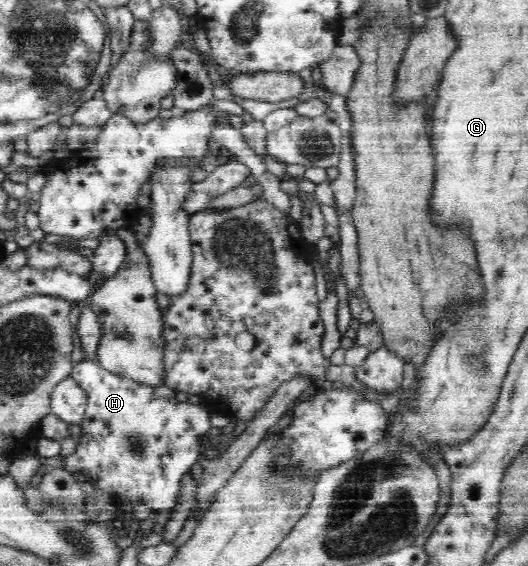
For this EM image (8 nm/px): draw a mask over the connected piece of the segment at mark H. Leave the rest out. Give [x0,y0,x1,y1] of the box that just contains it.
[63,359,215,516]

